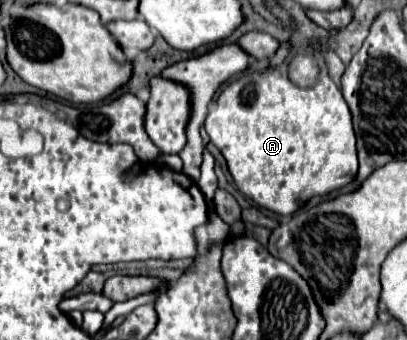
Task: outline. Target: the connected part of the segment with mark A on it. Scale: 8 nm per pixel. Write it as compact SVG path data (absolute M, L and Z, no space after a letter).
M288 62L268 72L244 72L220 92L216 108L206 116L204 128L212 144L226 158L238 190L260 208L280 216L292 216L312 196L326 196L332 190L340 190L350 184L358 172L356 134L351 112L346 108L340 88L330 80L326 68L320 68L318 82L312 88L300 88L290 82Z

